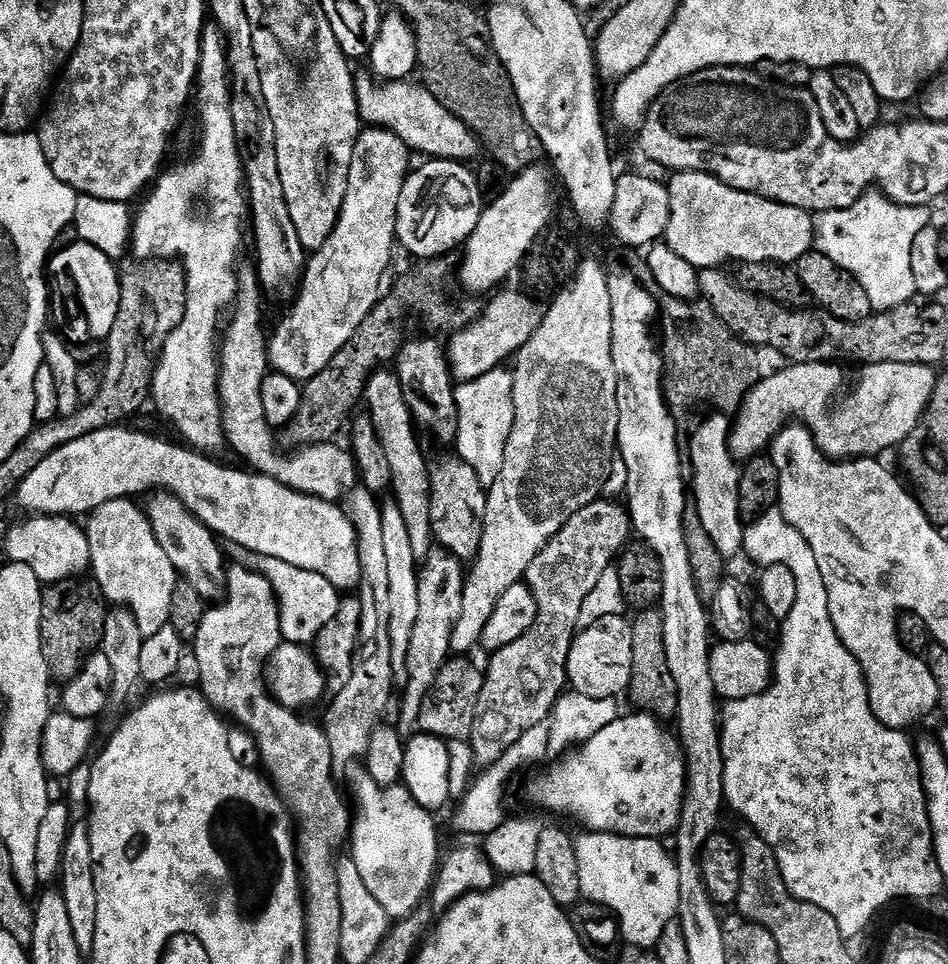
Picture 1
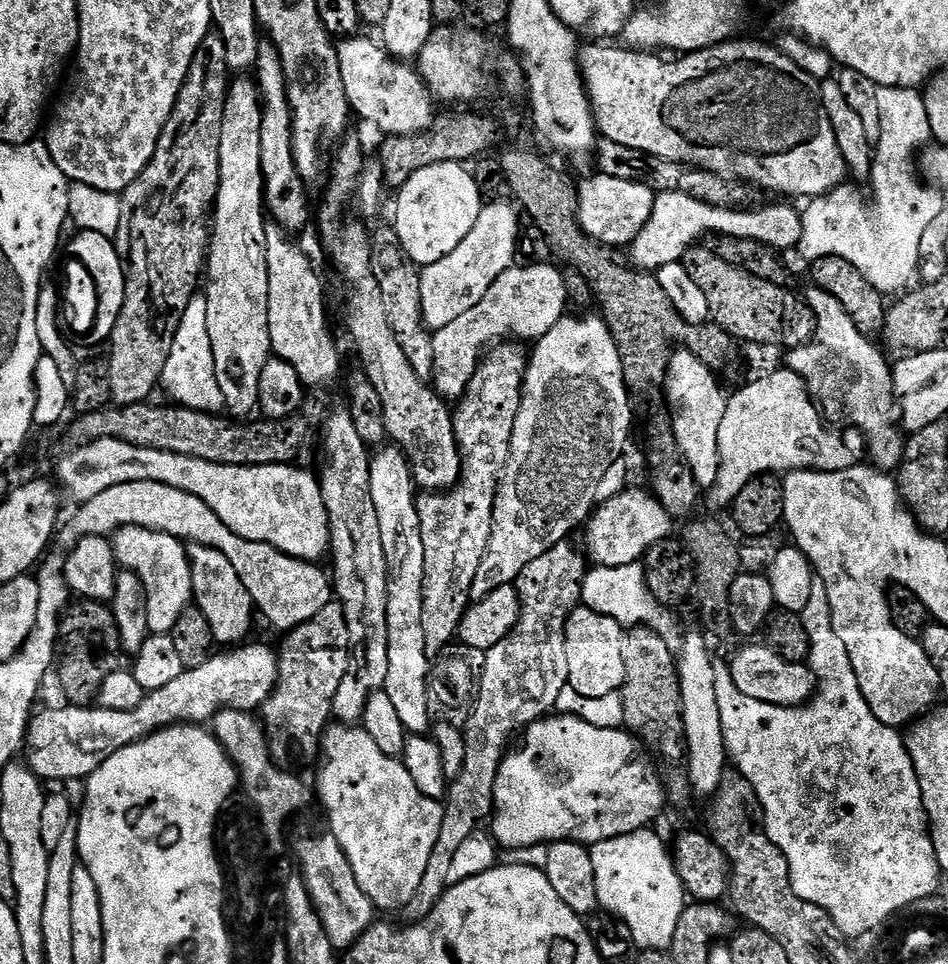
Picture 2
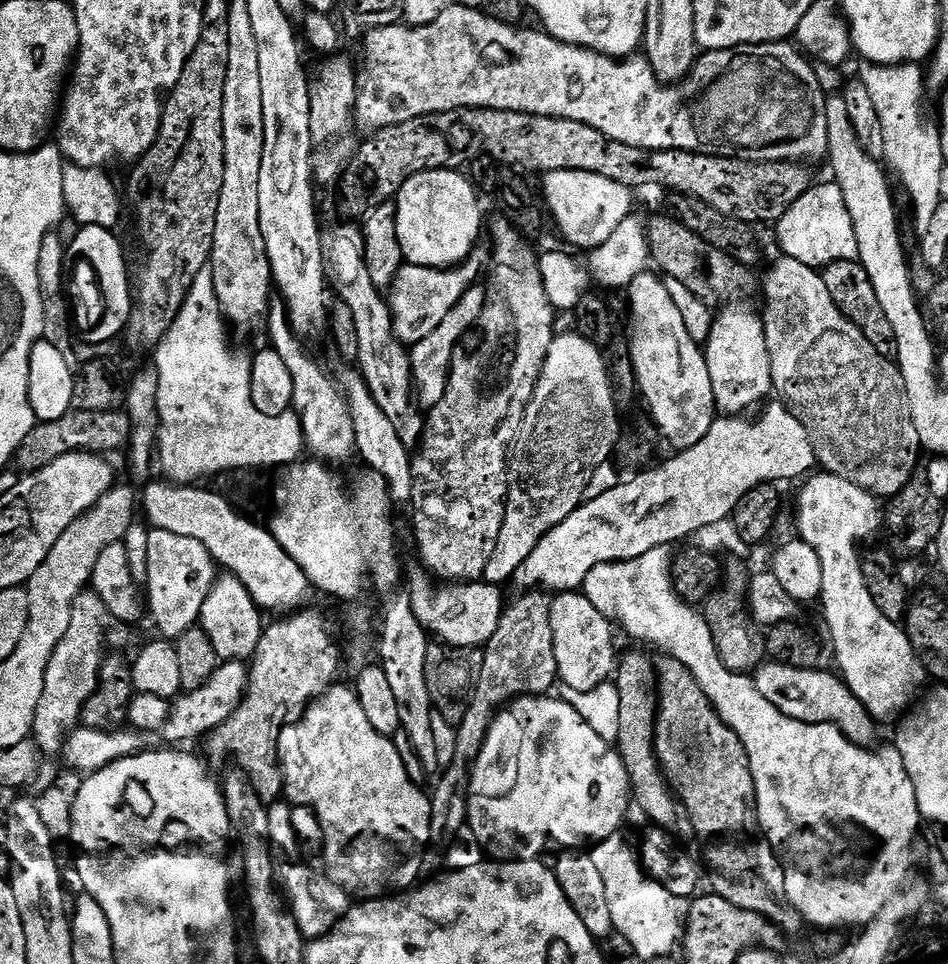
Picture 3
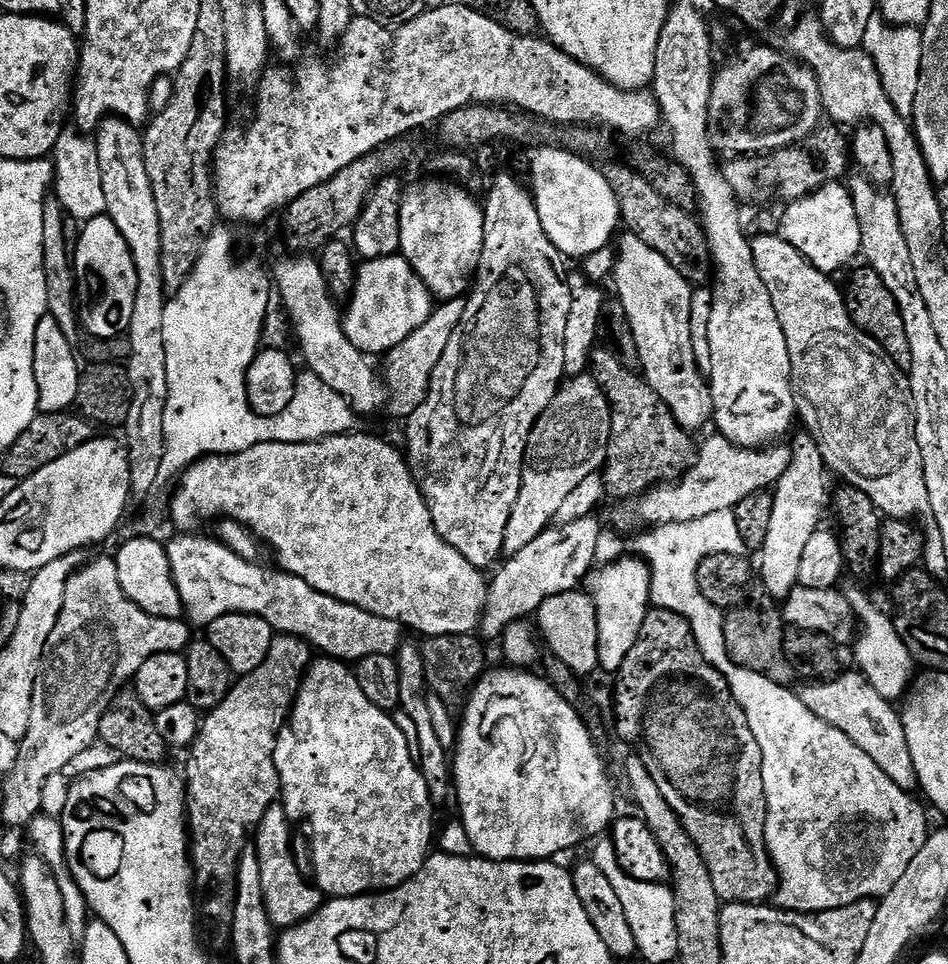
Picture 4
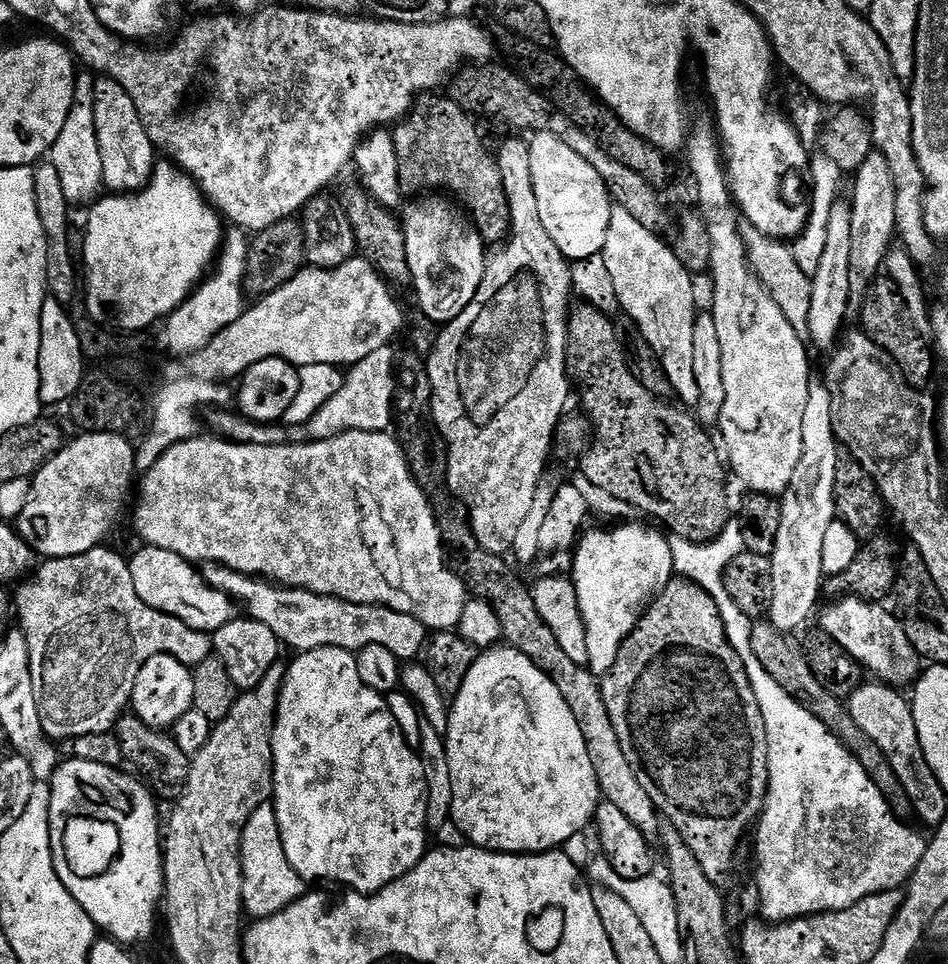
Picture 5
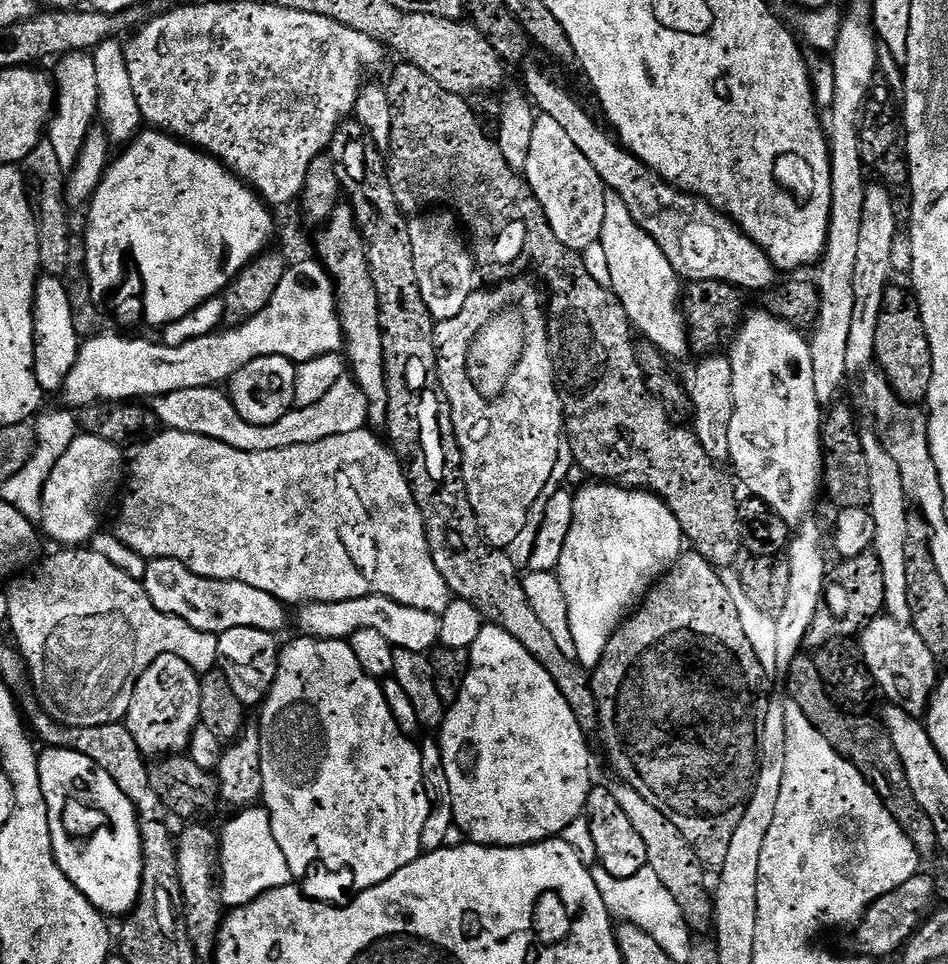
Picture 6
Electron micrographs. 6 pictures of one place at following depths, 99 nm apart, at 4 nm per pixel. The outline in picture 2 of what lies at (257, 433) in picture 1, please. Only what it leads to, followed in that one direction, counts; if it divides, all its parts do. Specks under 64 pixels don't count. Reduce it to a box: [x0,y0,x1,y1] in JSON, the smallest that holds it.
[206,78,273,418]

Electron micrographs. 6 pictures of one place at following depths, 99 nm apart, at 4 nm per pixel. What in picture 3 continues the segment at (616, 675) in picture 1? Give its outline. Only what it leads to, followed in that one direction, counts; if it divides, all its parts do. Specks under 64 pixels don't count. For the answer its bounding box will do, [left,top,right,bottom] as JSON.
[550,591,618,694]

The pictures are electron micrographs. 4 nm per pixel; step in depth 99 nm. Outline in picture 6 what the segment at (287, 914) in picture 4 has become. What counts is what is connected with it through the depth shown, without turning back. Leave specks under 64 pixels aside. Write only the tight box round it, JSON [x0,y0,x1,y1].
[218,806,294,909]

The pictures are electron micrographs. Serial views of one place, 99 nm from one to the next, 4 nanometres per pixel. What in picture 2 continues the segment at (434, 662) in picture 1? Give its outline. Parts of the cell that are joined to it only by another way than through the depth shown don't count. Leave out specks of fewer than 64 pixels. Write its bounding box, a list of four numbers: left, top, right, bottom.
[416,342,529,658]

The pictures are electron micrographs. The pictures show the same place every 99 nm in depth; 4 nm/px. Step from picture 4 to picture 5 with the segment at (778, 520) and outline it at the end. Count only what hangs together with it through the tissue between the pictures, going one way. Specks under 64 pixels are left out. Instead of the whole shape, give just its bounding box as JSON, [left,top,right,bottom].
[767,379,842,634]

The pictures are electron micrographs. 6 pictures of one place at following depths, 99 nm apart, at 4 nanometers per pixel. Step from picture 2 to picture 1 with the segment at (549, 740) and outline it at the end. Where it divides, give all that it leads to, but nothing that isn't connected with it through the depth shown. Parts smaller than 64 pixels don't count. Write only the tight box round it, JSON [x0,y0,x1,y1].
[528,714,686,838]

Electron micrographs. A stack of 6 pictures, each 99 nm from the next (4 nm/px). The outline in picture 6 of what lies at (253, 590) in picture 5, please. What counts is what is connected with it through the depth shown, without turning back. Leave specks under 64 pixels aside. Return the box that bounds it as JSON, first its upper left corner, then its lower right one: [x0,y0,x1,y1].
[294,596,440,653]

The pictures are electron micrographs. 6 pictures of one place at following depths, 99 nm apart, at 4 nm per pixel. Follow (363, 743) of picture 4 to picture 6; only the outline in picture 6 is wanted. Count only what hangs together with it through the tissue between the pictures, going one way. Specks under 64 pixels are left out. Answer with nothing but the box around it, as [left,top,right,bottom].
[258,635,433,888]

